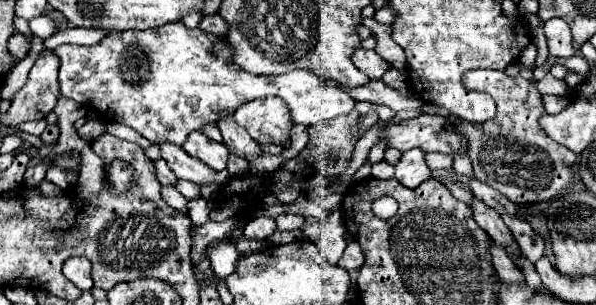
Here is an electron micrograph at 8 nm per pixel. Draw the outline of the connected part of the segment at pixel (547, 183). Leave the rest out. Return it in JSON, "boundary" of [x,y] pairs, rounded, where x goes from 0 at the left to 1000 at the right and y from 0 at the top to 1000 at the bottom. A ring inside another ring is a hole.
{"boundary":[[[787,233],[780,279],[820,305],[834,338],[834,377],[824,397],[763,403],[763,430],[784,443],[787,515],[797,548],[797,580],[824,607],[851,652],[874,666],[908,666],[948,633],[961,600],[961,534],[968,508],[945,475],[935,475],[908,423],[904,390],[914,377],[911,318],[898,266],[878,252],[851,252],[844,233]]]}

